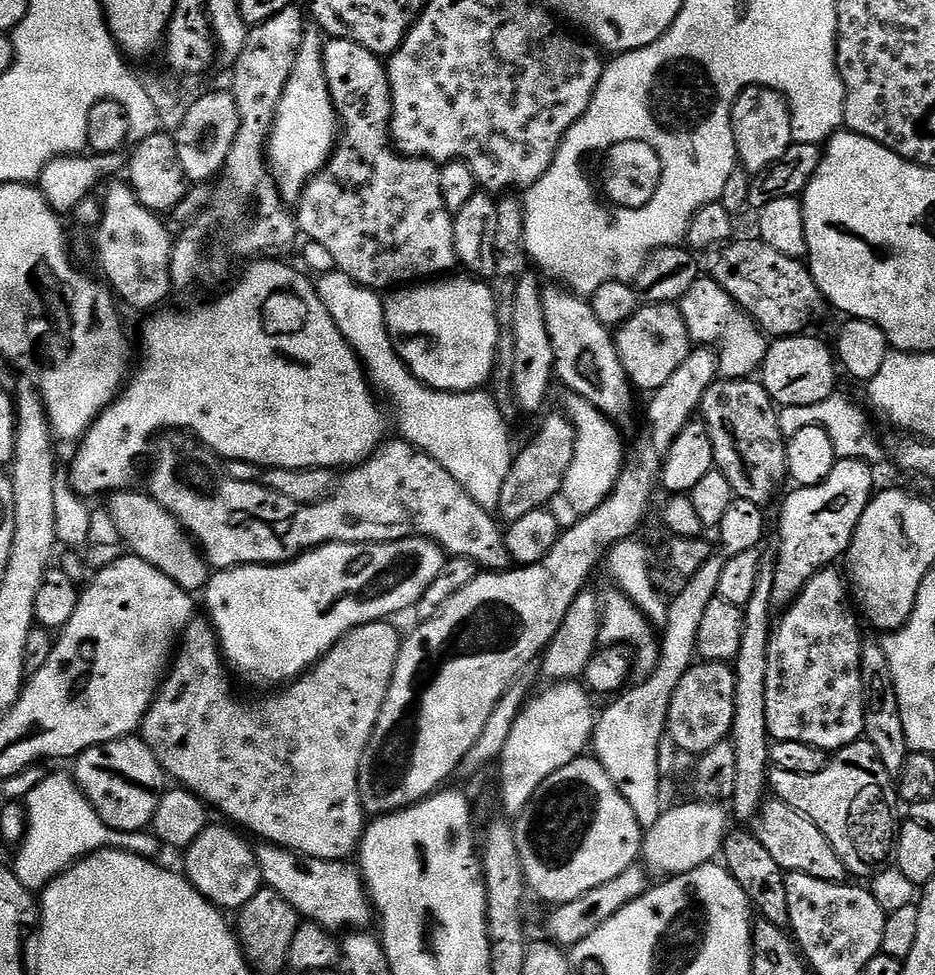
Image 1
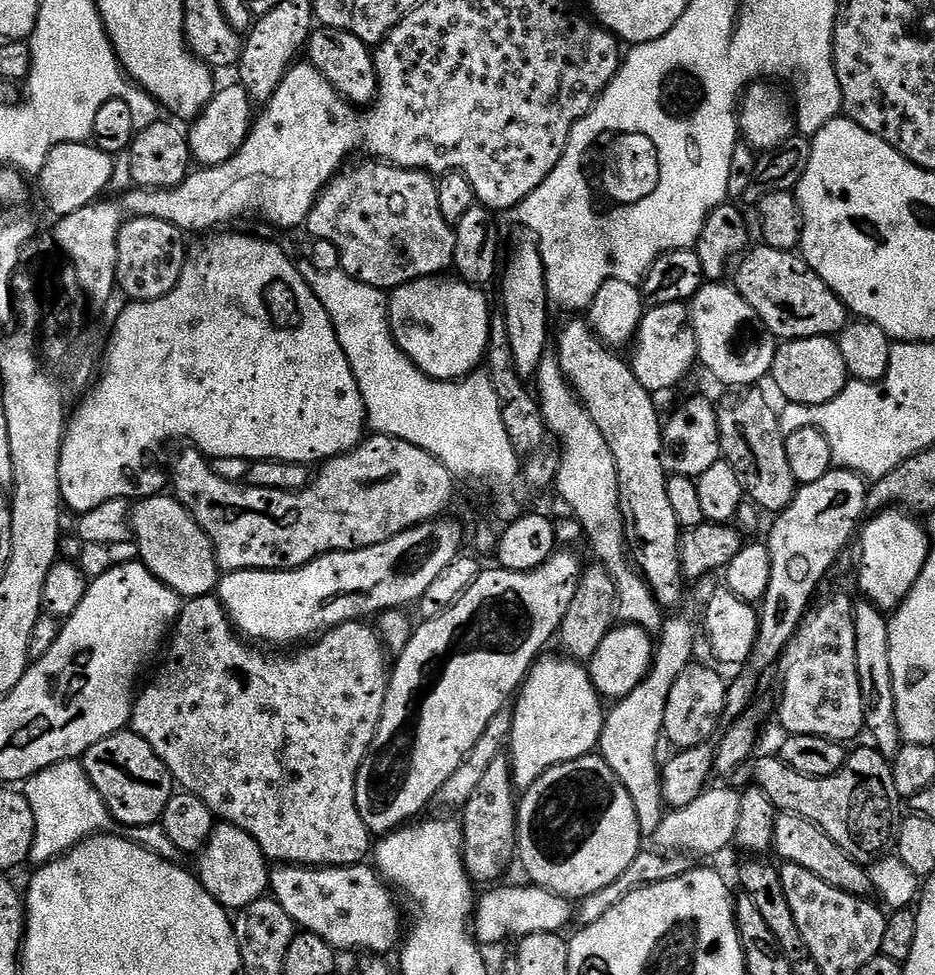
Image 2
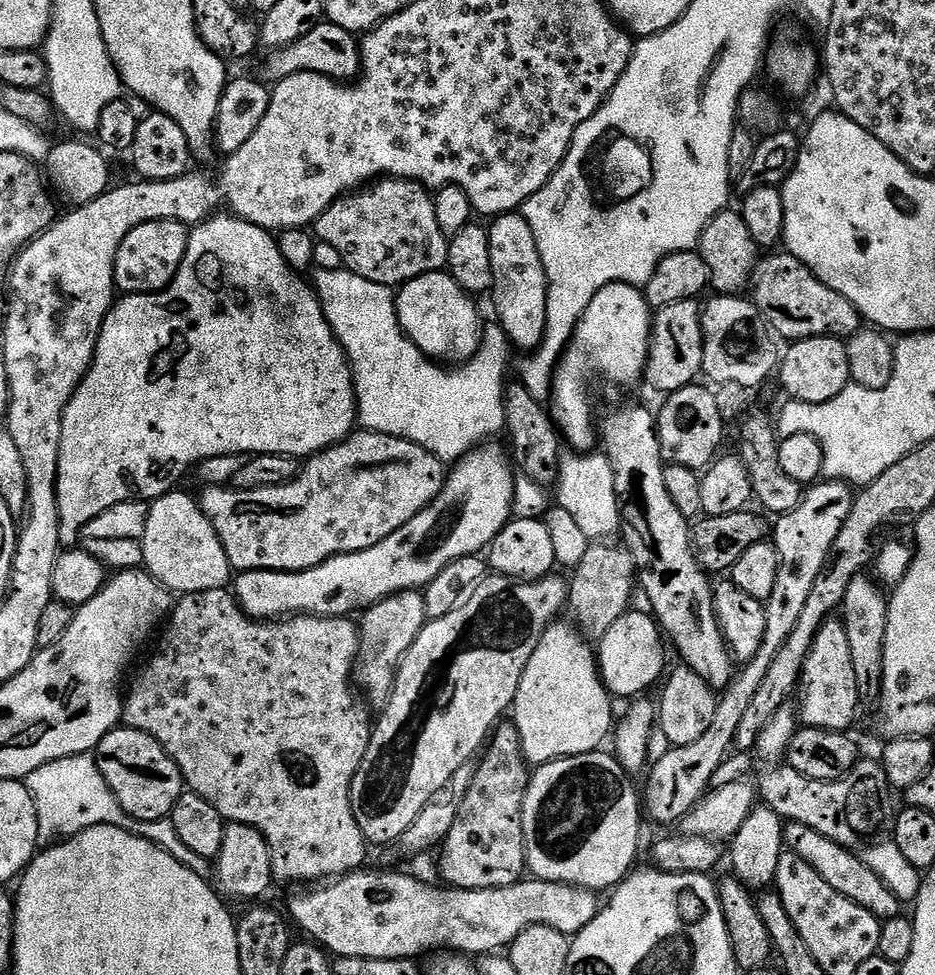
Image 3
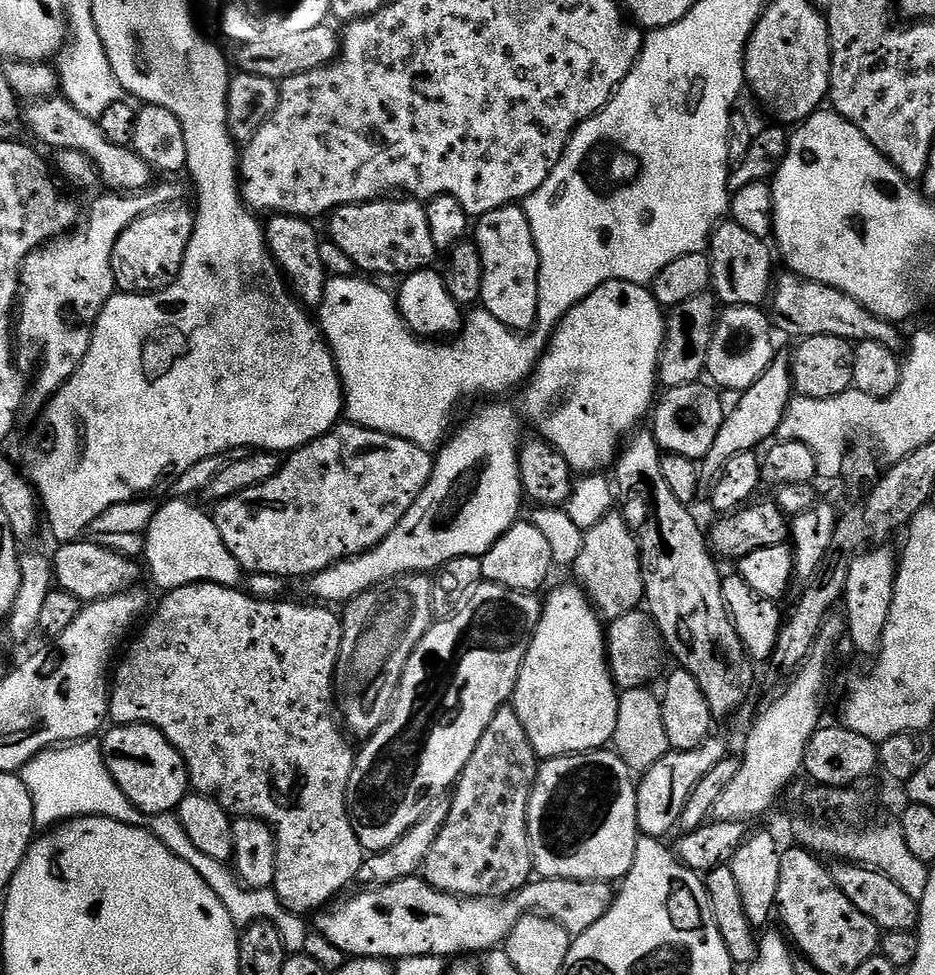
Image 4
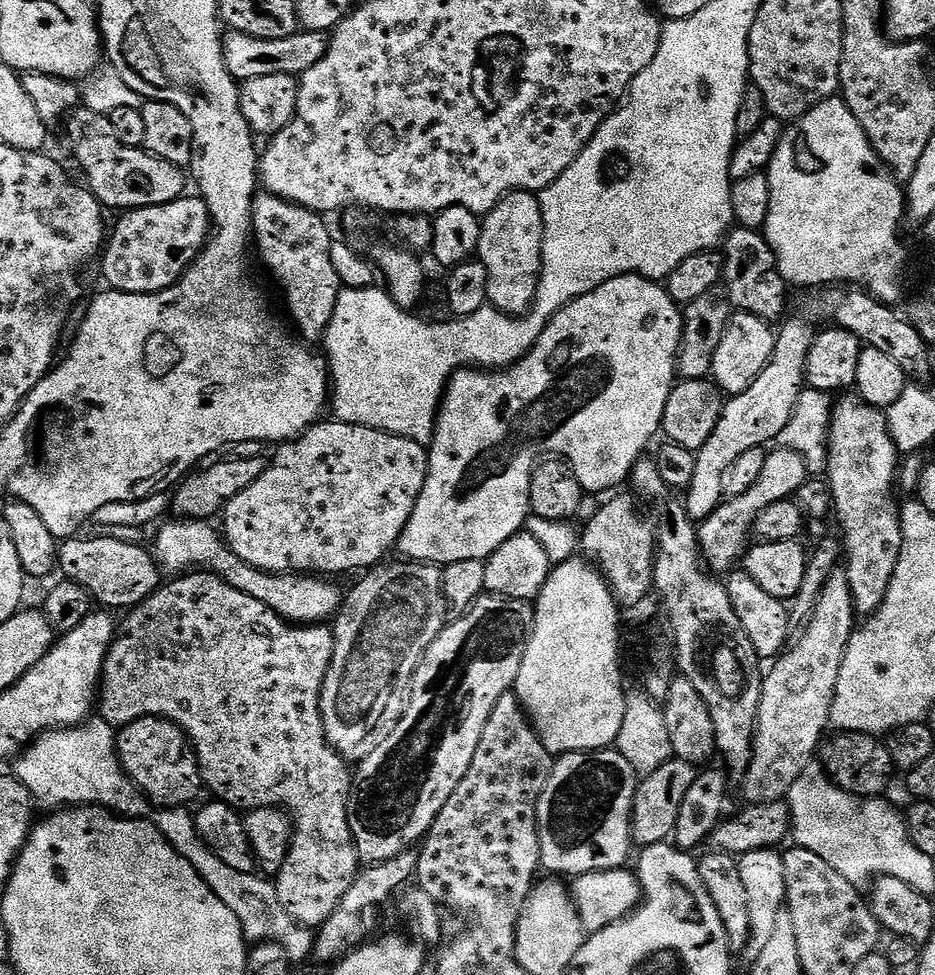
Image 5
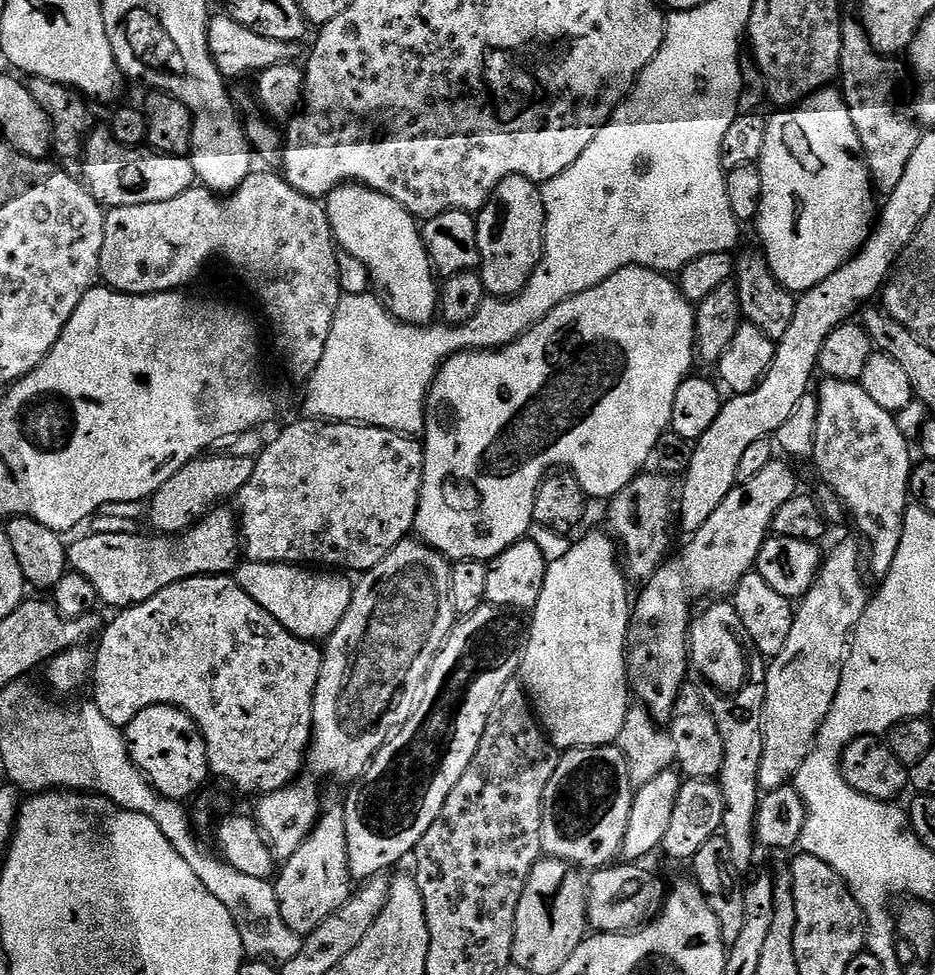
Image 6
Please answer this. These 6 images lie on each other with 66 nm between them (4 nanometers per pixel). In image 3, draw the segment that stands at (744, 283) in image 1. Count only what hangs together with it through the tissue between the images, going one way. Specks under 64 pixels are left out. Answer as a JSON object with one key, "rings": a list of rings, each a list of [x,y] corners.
{"rings":[[[776,250],[765,255],[757,264],[750,285],[750,299],[756,309],[764,316],[764,321],[777,337],[785,341],[795,342],[806,338],[818,338],[819,336],[838,336],[847,338],[861,331],[862,317],[860,311],[850,302],[850,298],[842,298],[838,290],[830,290],[822,281],[810,271],[801,260],[794,258],[786,250]]]}

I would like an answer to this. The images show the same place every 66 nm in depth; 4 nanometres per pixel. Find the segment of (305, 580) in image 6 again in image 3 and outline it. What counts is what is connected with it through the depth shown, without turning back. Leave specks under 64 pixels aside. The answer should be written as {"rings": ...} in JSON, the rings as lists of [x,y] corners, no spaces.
{"rings":[[[180,491],[160,496],[148,504],[142,539],[143,567],[172,594],[227,589],[233,583],[234,569],[226,558],[226,550],[214,526],[204,517],[197,497]]]}

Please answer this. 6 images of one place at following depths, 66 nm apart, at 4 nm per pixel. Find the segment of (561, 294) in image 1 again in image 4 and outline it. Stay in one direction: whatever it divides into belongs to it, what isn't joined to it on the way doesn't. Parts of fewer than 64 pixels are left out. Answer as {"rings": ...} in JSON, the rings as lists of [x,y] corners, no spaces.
{"rings":[[[637,431],[619,453],[614,465],[614,484],[618,489],[619,499],[620,496],[624,499],[624,521],[636,534],[636,541],[640,547],[646,612],[659,628],[660,638],[667,651],[672,651],[675,663],[694,674],[702,694],[706,694],[706,702],[713,717],[720,721],[734,715],[747,702],[748,691],[752,688],[754,664],[748,659],[748,651],[744,648],[742,638],[738,638],[738,630],[734,630],[734,622],[724,605],[722,572],[716,569],[718,564],[709,549],[705,529],[700,529],[699,522],[692,517],[693,509],[678,502],[678,498],[674,498],[674,493],[670,491],[670,486],[666,486],[666,478],[662,478],[661,455],[656,437],[651,431]]]}

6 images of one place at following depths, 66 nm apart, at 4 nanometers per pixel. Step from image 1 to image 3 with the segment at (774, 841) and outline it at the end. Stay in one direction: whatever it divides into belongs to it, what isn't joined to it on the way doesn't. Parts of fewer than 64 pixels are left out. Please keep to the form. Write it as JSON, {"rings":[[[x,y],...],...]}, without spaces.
{"rings":[[[791,822],[785,823],[784,826],[784,847],[787,851],[798,854],[798,858],[802,858],[806,866],[814,866],[819,876],[832,889],[838,890],[838,894],[850,898],[850,902],[858,902],[858,906],[873,912],[881,922],[901,915],[902,901],[889,890],[886,882],[882,882],[877,872],[868,867],[865,857],[857,854],[853,849],[844,848],[838,842],[818,834],[818,830],[810,830],[810,826]]]}

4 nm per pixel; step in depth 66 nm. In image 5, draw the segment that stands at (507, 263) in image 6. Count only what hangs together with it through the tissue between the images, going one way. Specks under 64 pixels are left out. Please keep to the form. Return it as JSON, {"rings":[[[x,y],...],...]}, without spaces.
{"rings":[[[510,192],[483,217],[478,259],[486,266],[488,304],[508,316],[529,312],[544,261],[544,223],[539,199],[531,192]]]}

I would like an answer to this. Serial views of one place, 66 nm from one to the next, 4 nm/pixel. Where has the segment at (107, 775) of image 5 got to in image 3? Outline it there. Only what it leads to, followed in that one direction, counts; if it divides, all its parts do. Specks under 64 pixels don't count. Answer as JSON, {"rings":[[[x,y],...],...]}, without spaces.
{"rings":[[[85,754],[82,756],[71,756],[50,762],[34,774],[30,774],[26,781],[31,798],[34,800],[35,809],[38,812],[38,830],[41,841],[59,842],[67,840],[69,836],[78,834],[90,826],[118,826],[130,834],[138,834],[138,838],[146,838],[154,842],[162,850],[166,850],[182,866],[194,870],[199,876],[207,877],[210,872],[209,861],[203,860],[194,850],[187,848],[182,843],[182,838],[174,831],[171,819],[155,820],[146,822],[145,820],[135,820],[114,798],[110,786],[106,786],[106,780],[96,765],[95,755]]]}

